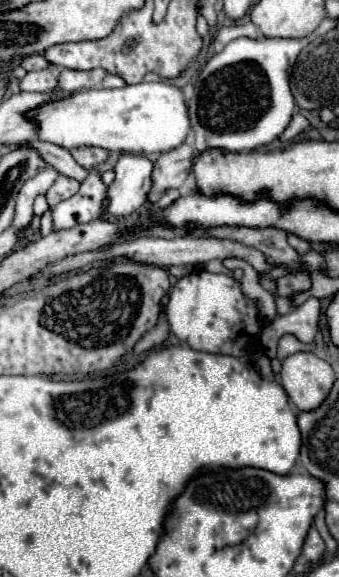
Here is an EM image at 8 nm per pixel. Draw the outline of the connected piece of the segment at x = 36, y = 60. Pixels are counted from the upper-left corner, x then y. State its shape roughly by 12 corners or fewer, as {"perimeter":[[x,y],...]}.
{"perimeter":[[42,55],[18,57],[26,71],[46,69],[50,63]]}

